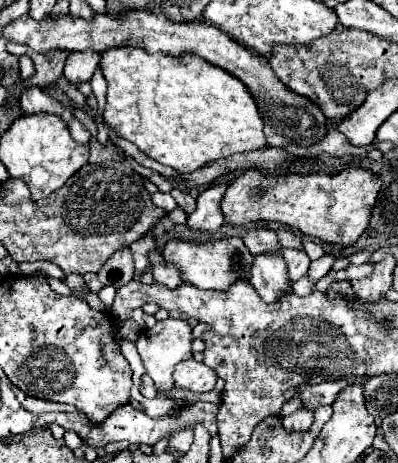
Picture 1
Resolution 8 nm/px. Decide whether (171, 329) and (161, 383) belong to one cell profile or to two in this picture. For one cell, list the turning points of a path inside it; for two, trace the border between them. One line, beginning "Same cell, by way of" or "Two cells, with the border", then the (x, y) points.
Same cell, by way of (159, 355)

